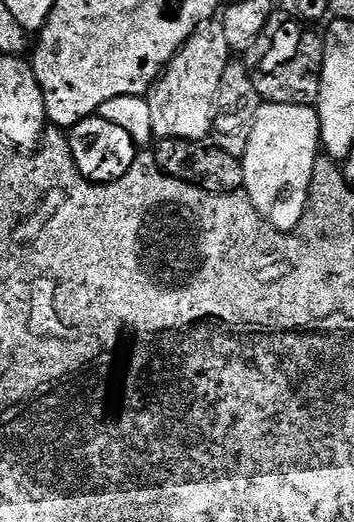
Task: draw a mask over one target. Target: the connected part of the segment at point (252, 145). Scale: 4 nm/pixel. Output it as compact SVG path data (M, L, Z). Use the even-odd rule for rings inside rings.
M266 102L257 109L257 117L248 127L245 140L245 154L241 158L245 177L243 193L275 229L286 232L298 229L307 208L311 180L321 150L321 125L316 109Z

